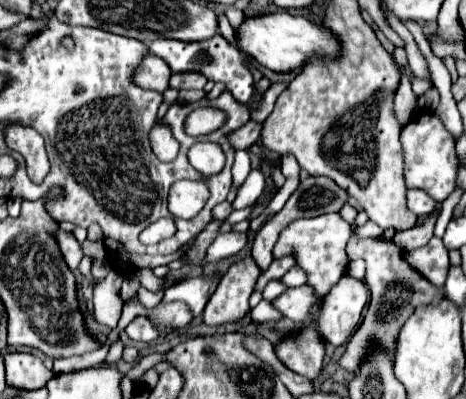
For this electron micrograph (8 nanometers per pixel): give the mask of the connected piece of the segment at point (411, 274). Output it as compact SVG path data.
M352 236L346 246L346 252L348 252L350 260L356 260L356 258L366 260L366 278L364 280L372 294L368 312L366 312L360 328L350 338L350 342L346 344L346 348L340 356L340 368L354 374L354 370L358 370L358 362L362 362L362 354L366 354L366 346L378 346L378 342L390 342L390 354L396 354L398 334L402 330L404 320L410 318L410 314L414 314L414 310L418 306L430 306L430 304L436 306L440 300L446 298L446 294L444 294L442 286L430 284L430 280L426 276L418 274L418 270L408 266L404 252L400 248L396 248L394 242L380 242L378 238L360 240L360 238Z

